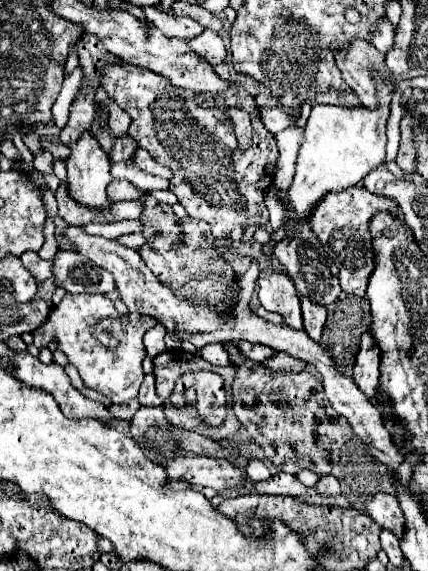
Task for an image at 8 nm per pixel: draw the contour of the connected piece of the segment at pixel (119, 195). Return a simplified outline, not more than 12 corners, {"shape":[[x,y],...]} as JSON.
{"shape":[[113,179],[109,201],[139,199],[143,191],[133,189],[127,181]]}

